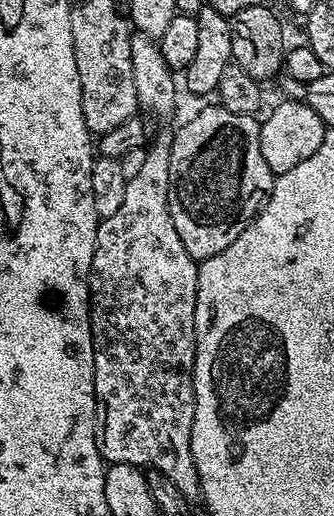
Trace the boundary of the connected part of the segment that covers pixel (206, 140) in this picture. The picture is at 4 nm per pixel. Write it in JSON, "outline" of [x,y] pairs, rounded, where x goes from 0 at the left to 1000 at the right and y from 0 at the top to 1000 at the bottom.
{"outline":[[[653,203],[596,215],[509,271],[506,297],[506,413],[518,421],[518,444],[542,459],[542,475],[590,506],[662,490],[740,442],[743,432],[775,413],[775,403],[811,380],[829,341],[793,320],[781,298],[775,250],[781,238],[763,223],[686,219]]]}

